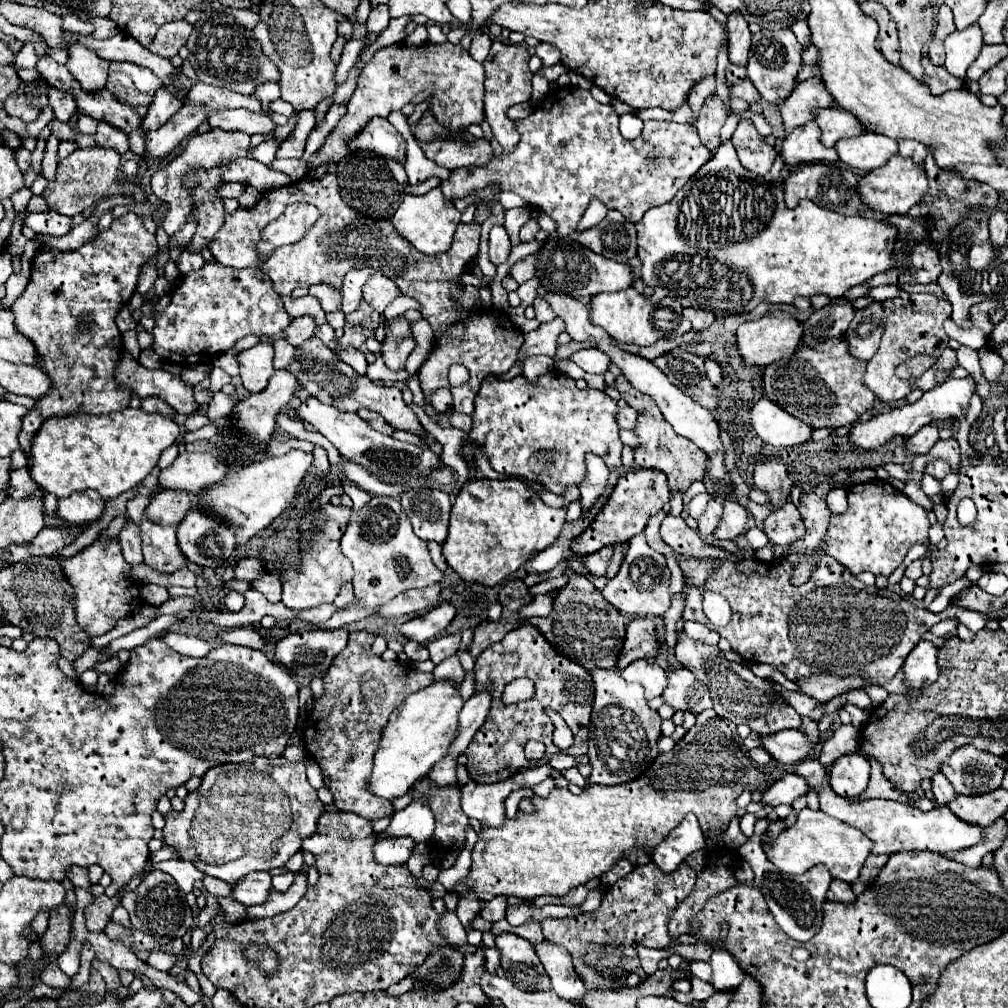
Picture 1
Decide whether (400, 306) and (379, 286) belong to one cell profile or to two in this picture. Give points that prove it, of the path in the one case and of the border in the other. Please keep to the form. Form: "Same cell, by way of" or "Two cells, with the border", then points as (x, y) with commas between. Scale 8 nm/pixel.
Two cells, with the border (383, 313), (386, 307), (390, 305), (390, 303), (392, 303), (395, 299), (399, 298), (399, 296), (403, 294)

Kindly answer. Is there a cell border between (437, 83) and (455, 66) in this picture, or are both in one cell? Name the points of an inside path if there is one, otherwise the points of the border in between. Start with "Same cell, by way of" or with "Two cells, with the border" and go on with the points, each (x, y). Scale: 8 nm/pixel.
Same cell, by way of (449, 77)

